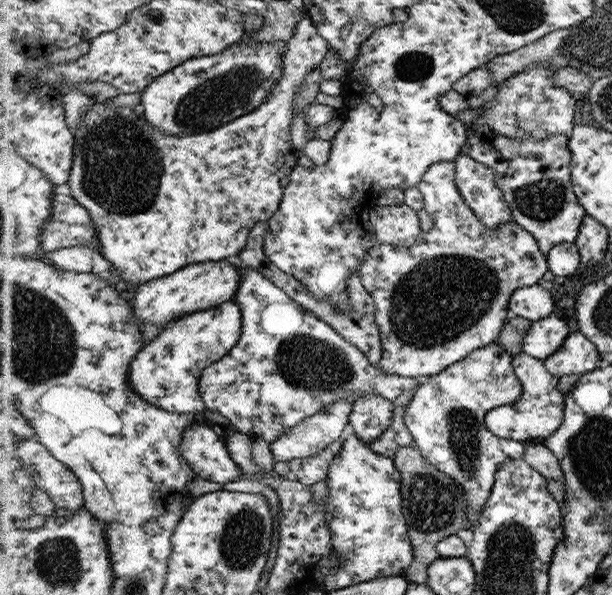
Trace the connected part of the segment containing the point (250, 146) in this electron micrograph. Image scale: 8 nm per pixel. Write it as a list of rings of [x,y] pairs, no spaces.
[[[302,19],[295,28],[295,33],[289,41],[287,41],[287,50],[283,58],[283,73],[273,86],[272,92],[263,100],[263,103],[250,112],[249,115],[242,116],[234,122],[220,127],[218,130],[207,132],[206,134],[194,134],[192,136],[176,136],[170,132],[162,132],[158,130],[151,122],[147,121],[144,113],[136,114],[132,108],[116,107],[110,103],[97,103],[94,108],[85,116],[84,122],[80,128],[74,130],[77,136],[77,150],[75,151],[76,159],[73,166],[73,176],[71,177],[69,186],[72,195],[80,201],[80,204],[89,208],[93,216],[96,229],[100,233],[101,252],[104,259],[111,263],[111,268],[120,272],[123,280],[120,285],[122,288],[132,284],[139,286],[150,282],[151,280],[162,278],[166,275],[173,275],[175,272],[181,271],[187,266],[206,263],[212,260],[237,260],[238,256],[246,248],[250,241],[251,229],[258,223],[264,223],[272,218],[281,207],[282,188],[280,188],[280,178],[289,176],[296,166],[296,150],[290,142],[290,120],[292,120],[292,106],[294,106],[295,96],[300,90],[301,84],[304,82],[307,74],[316,70],[324,58],[328,55],[330,46],[328,41],[317,31],[317,25],[313,20]]]

